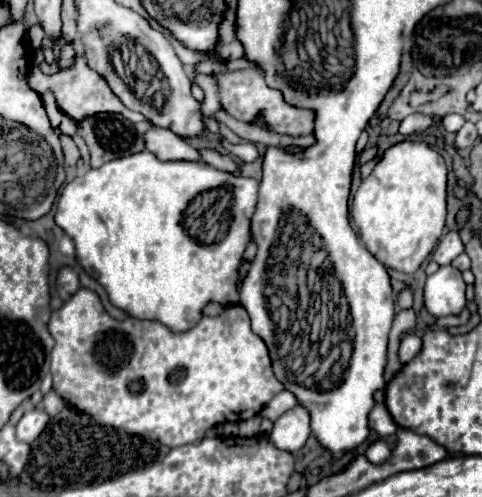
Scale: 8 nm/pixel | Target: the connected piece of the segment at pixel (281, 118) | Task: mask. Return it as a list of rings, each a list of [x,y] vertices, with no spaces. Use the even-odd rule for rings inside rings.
[[[262,70],[216,72],[212,76],[218,82],[220,106],[236,120],[242,120],[248,124],[258,124],[262,128],[268,128],[278,134],[288,134],[288,136],[308,136],[314,132],[314,110],[296,108],[292,104],[286,104],[282,92],[278,92],[276,88],[270,88],[266,84]]]

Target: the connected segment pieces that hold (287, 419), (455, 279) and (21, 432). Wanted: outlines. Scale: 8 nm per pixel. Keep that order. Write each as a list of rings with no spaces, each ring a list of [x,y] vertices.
[[[294,406],[292,410],[284,412],[274,422],[272,432],[268,434],[268,440],[278,450],[284,450],[284,452],[300,450],[308,438],[310,438],[310,416],[302,406]]]
[[[440,266],[438,272],[428,276],[424,288],[424,306],[426,310],[440,318],[448,314],[460,314],[466,304],[464,296],[466,284],[462,274],[454,266]]]
[[[30,410],[30,412],[26,412],[22,418],[20,418],[20,422],[16,424],[16,436],[18,436],[18,440],[22,440],[22,442],[26,442],[26,444],[32,444],[38,436],[40,436],[40,432],[46,428],[46,424],[48,424],[48,414],[44,412],[44,410]]]

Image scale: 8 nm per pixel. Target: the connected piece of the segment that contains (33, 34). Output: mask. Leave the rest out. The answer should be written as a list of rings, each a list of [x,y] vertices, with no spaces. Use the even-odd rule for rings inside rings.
[[[40,24],[32,26],[32,28],[26,32],[26,38],[28,38],[28,48],[30,48],[30,50],[38,50],[45,38],[45,32],[42,30],[42,26],[40,26]]]

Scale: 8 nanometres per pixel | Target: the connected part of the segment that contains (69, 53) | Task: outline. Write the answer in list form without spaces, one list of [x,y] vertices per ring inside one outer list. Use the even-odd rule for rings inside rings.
[[[64,44],[64,46],[62,46],[62,52],[60,52],[60,58],[58,58],[60,70],[62,70],[62,68],[70,68],[70,64],[74,64],[74,56],[76,56],[74,44]]]

